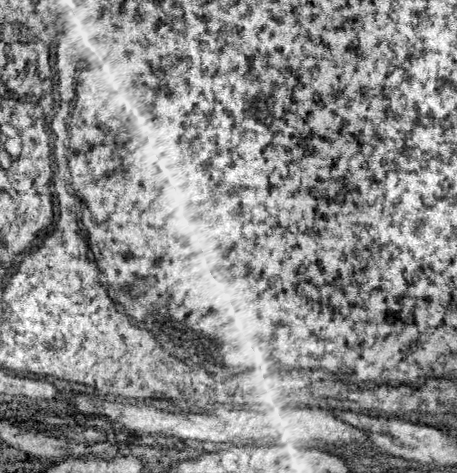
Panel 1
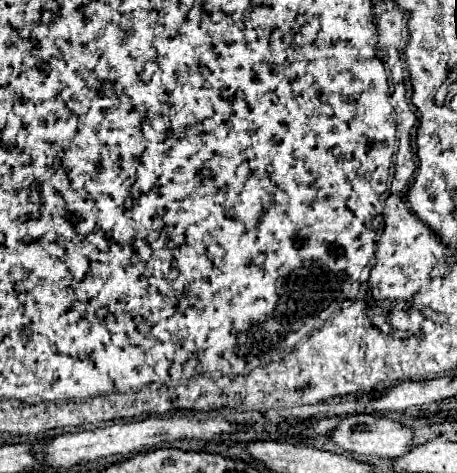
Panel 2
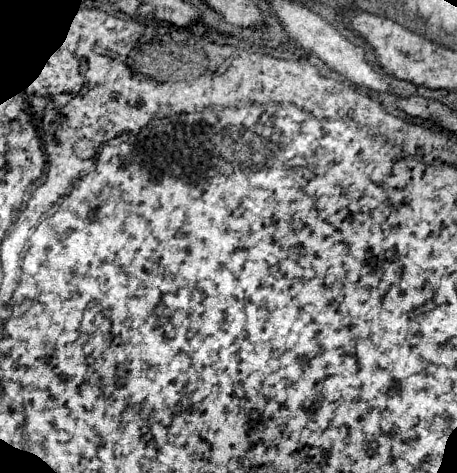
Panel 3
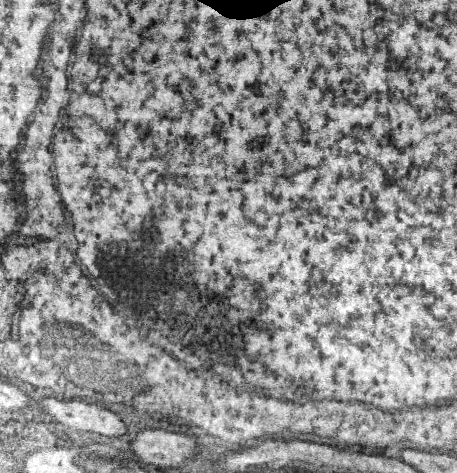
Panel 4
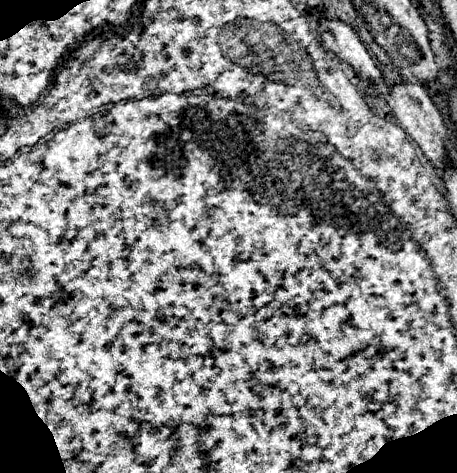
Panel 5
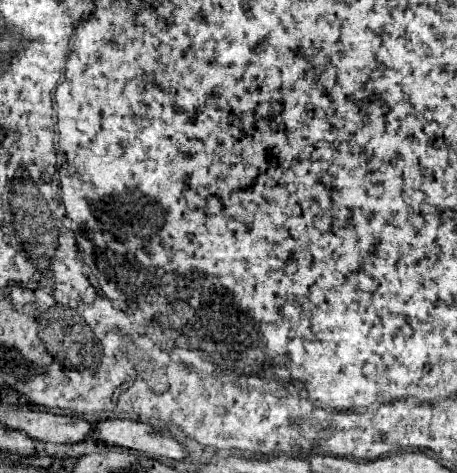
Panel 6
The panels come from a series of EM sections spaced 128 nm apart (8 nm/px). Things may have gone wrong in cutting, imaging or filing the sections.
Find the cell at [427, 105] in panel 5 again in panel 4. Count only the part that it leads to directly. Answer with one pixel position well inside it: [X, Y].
[161, 449]

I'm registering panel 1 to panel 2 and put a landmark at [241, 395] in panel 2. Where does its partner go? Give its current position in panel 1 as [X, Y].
[219, 402]

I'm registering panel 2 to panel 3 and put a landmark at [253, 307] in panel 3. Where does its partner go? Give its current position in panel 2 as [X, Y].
[171, 187]

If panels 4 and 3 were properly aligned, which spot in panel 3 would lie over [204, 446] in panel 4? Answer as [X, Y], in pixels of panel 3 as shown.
[307, 41]

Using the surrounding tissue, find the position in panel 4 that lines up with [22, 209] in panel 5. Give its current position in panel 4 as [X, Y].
[116, 63]

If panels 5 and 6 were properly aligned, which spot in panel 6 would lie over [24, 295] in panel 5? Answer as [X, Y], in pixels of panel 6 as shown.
[194, 27]

